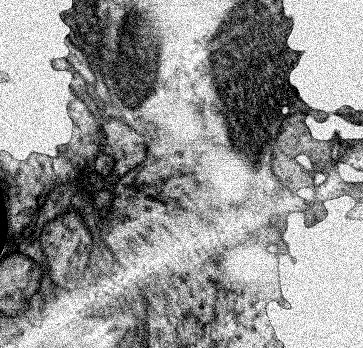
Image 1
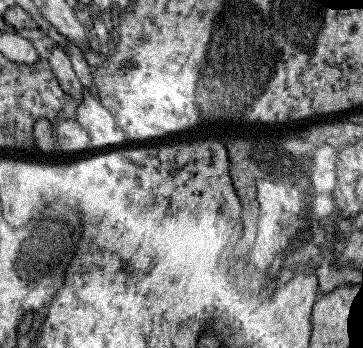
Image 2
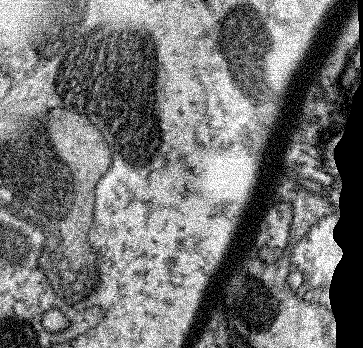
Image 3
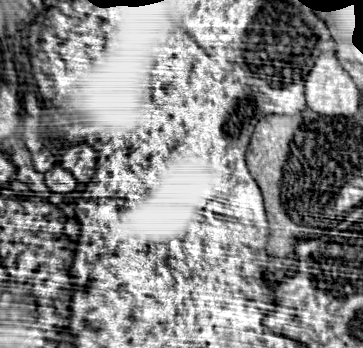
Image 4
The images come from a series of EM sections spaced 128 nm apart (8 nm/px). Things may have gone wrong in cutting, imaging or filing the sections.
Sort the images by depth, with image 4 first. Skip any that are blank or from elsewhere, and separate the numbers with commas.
4, 3, 1, 2

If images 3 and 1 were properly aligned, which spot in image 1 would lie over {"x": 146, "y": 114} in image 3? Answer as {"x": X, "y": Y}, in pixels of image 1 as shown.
{"x": 238, "y": 125}

